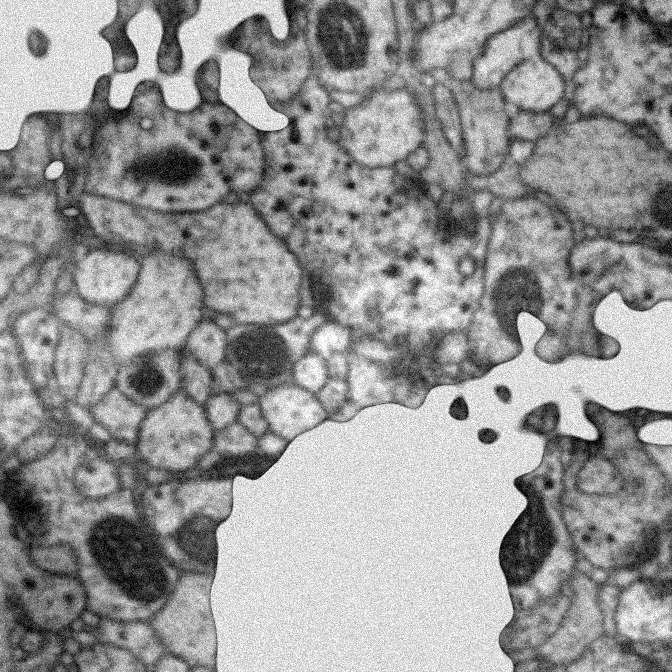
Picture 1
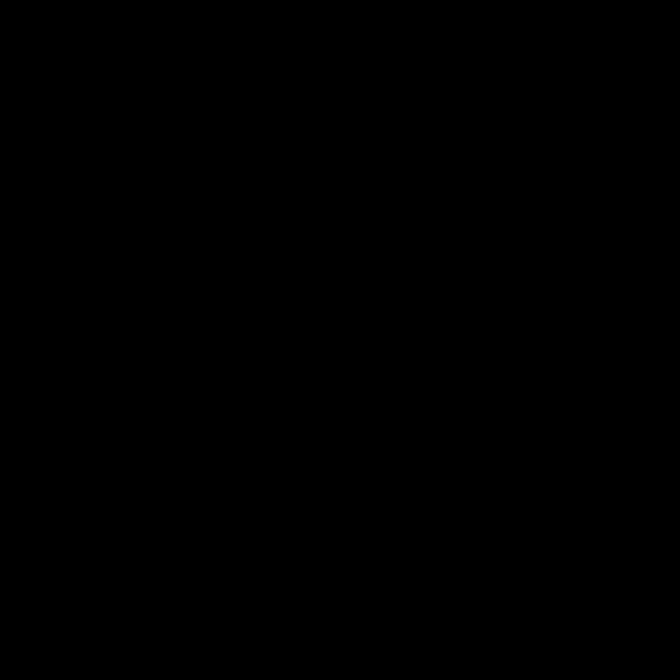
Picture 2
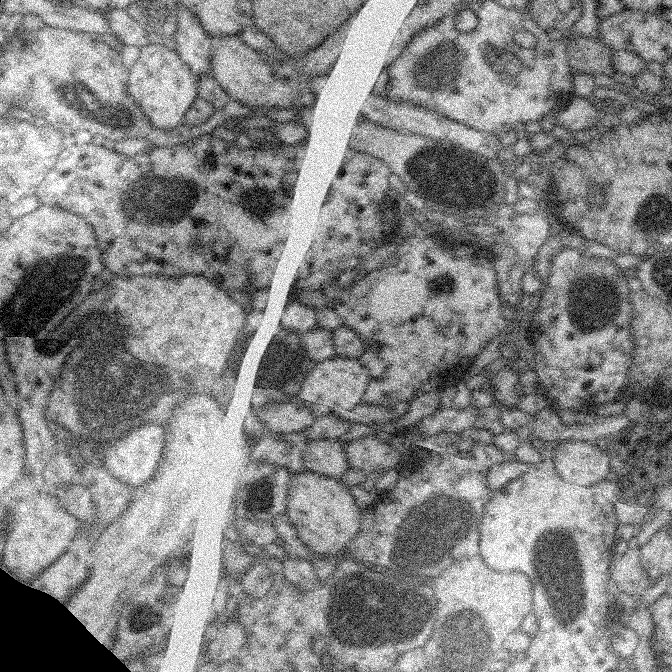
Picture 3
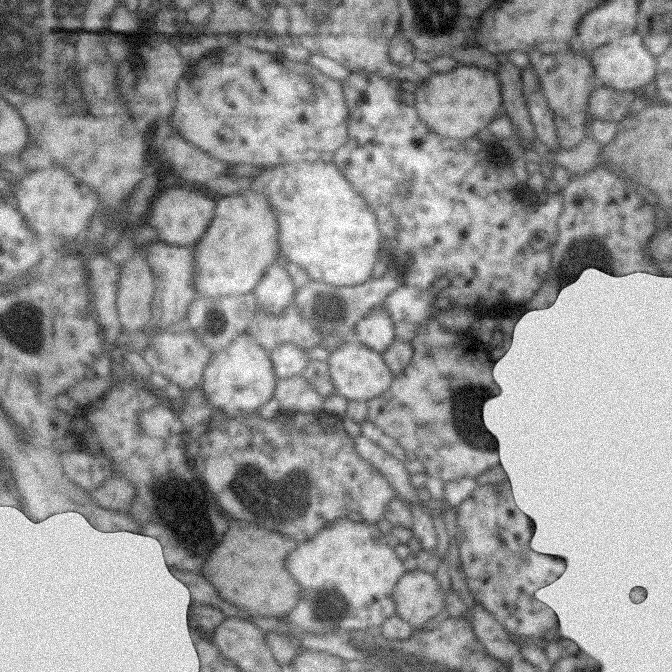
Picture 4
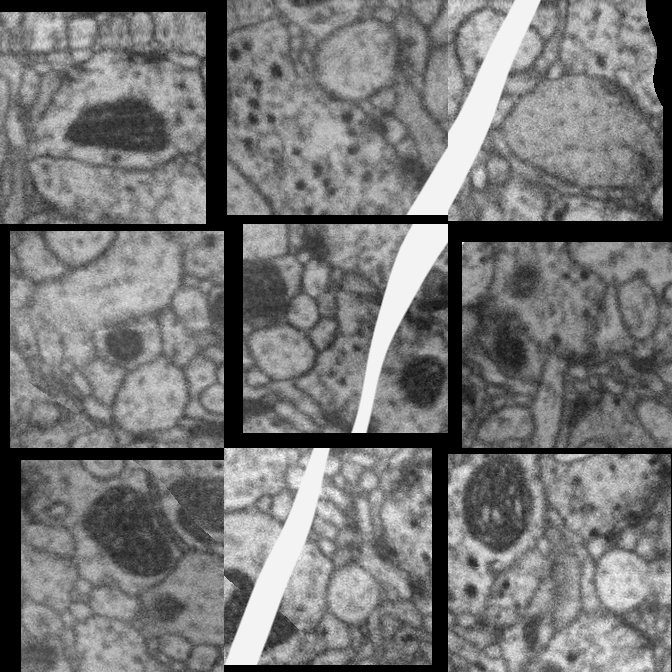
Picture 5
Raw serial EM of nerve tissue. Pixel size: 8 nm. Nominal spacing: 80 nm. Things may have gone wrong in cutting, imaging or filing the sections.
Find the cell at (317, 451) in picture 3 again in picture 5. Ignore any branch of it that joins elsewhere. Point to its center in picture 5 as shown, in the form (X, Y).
(202, 372)

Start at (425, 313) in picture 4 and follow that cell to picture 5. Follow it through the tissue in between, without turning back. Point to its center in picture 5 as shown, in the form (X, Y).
(316, 278)

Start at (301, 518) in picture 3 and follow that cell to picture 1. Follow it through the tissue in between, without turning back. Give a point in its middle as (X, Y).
(176, 435)

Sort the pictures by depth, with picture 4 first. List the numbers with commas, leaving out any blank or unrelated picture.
4, 1, 5, 3

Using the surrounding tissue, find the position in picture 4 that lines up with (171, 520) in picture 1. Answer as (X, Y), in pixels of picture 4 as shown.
(222, 470)

